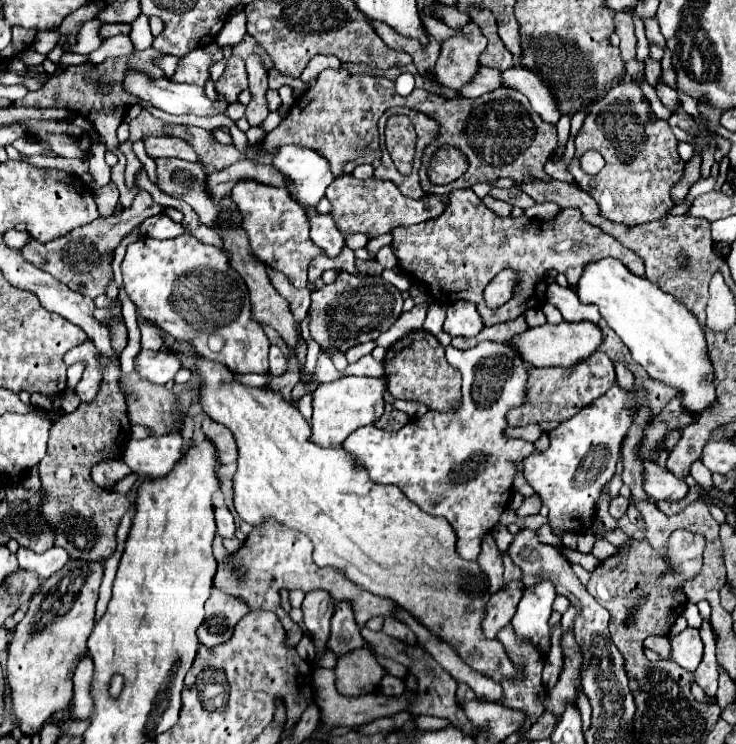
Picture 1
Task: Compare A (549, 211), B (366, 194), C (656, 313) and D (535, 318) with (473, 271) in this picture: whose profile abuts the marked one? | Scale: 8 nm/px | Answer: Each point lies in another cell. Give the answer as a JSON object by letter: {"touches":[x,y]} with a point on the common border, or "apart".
{"A":{"touches":[542,219]},"B":{"touches":[425,220]},"C":{"touches":[611,257]},"D":{"touches":[531,308]}}

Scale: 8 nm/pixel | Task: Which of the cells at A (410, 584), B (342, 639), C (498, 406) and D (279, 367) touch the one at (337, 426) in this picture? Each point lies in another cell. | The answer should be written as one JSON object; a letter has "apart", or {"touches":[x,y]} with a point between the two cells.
{"A":{"touches":[318,443]},"B":"apart","C":{"touches":[354,431]},"D":"apart"}

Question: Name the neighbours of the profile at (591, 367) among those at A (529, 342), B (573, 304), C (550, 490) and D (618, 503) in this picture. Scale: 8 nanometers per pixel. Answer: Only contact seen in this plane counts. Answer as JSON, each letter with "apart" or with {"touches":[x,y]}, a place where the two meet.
{"A":{"touches":[566,366]},"B":"apart","C":{"touches":[588,403]},"D":"apart"}

